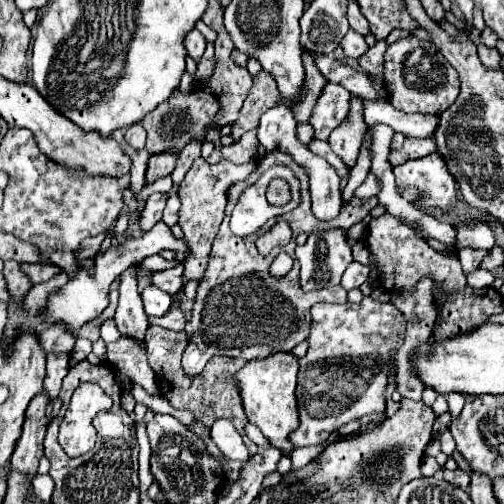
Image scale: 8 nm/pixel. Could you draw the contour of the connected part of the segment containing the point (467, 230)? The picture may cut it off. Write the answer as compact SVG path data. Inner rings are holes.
M466 223L456 225L456 249L472 247L472 249L492 249L494 247L494 231L486 223L478 223L468 227Z

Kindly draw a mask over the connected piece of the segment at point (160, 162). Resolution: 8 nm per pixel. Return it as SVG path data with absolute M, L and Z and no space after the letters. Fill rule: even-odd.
M160 153L160 155L150 157L148 169L146 169L146 185L152 185L156 179L170 175L174 171L176 157L178 155L174 155L174 153Z

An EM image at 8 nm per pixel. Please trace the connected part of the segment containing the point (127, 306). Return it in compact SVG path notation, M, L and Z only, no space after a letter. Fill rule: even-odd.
M134 267L128 269L126 273L120 275L122 283L118 287L120 291L120 301L118 309L114 315L116 327L120 335L124 337L134 337L134 341L144 341L144 333L148 329L148 315L142 309L142 299L136 287L136 277L134 277Z

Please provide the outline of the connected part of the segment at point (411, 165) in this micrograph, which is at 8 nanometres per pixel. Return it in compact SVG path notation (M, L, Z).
M438 151L394 167L394 175L396 185L416 187L424 193L424 199L418 201L422 207L438 207L448 211L456 205L456 181L448 173L448 167Z

